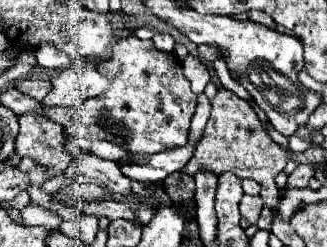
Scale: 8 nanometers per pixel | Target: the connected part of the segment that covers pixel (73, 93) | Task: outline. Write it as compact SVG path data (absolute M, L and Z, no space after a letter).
M76 60L72 68L52 78L54 88L44 98L46 106L80 106L86 98L98 96L110 88L110 80L100 74L94 60Z

